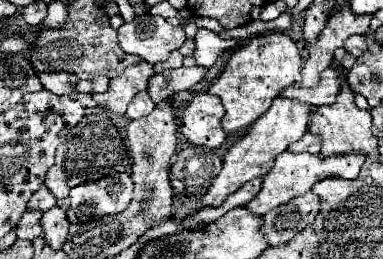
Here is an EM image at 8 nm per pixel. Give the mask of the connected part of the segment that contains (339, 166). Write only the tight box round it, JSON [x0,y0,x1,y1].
[245,151,366,215]

